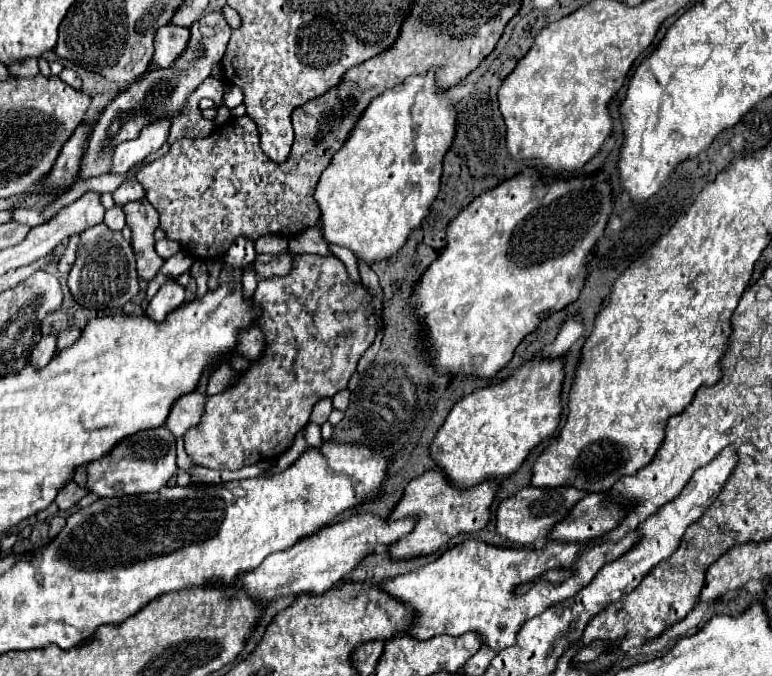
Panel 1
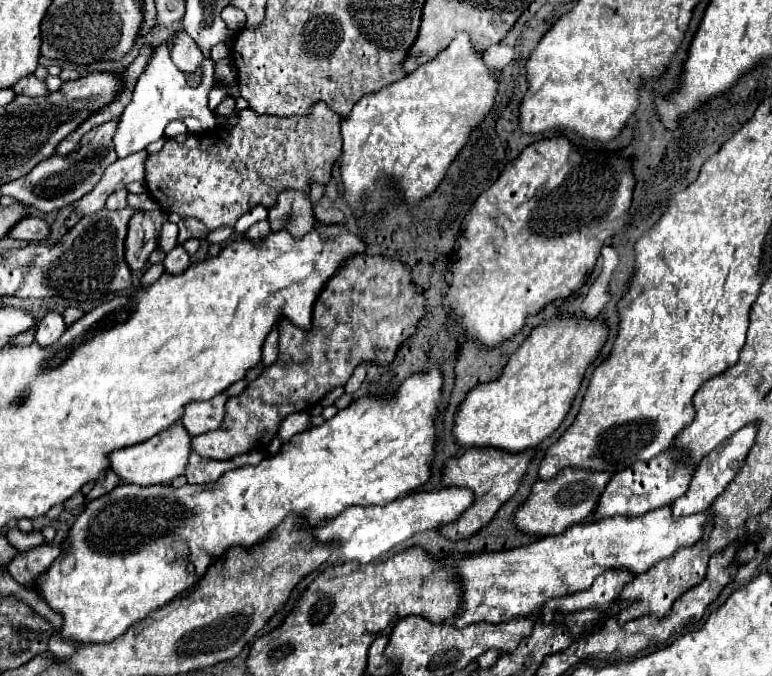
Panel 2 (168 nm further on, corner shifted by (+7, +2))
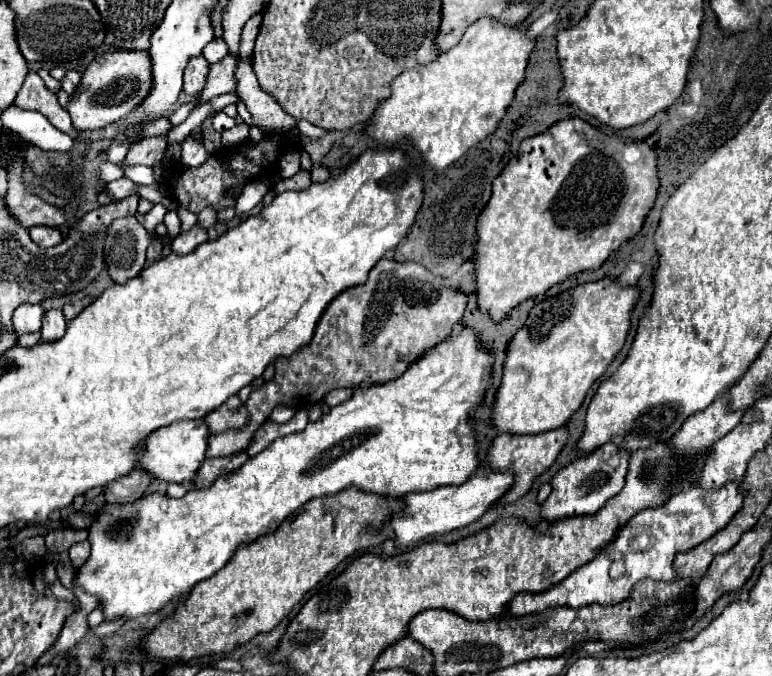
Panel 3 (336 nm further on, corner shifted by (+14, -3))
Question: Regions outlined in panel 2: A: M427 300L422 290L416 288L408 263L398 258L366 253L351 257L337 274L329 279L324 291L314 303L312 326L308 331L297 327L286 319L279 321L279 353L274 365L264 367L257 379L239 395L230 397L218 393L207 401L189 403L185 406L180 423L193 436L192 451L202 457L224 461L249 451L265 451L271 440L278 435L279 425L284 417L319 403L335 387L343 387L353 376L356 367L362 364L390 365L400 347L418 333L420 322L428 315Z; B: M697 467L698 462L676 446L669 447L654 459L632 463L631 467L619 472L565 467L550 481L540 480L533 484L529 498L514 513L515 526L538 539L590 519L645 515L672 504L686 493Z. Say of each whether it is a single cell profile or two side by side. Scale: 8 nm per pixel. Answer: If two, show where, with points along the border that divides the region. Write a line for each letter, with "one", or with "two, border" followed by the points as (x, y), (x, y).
A: two, border (230, 397), (225, 403), (225, 416), (221, 425), (193, 436)
B: two, border (614, 472), (598, 497), (593, 518)

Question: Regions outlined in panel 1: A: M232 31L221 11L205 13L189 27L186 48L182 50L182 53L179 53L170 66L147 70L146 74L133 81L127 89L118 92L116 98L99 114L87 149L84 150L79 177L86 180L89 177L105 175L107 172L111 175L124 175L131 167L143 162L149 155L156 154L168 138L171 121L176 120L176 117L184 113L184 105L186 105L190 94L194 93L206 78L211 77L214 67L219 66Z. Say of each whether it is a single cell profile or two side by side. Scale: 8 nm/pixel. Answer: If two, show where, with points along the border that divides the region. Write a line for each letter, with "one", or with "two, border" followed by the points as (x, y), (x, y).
A: two, border (170, 121), (154, 121), (135, 138), (119, 142), (111, 150), (108, 171)

